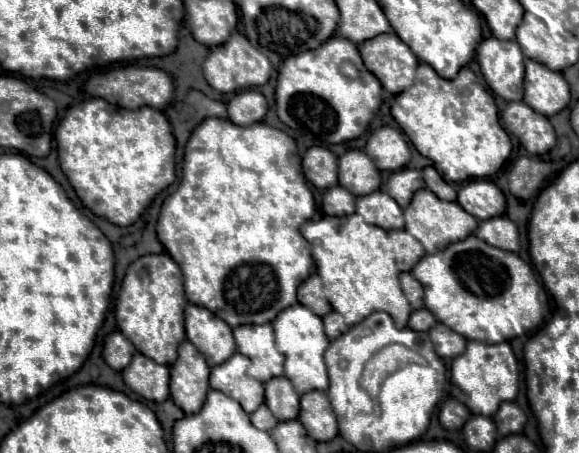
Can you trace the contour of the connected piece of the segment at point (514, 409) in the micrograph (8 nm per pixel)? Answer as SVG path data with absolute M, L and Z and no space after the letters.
M504 402L498 410L498 414L494 414L494 422L502 436L518 434L518 432L522 432L522 428L526 424L526 414L514 402Z

